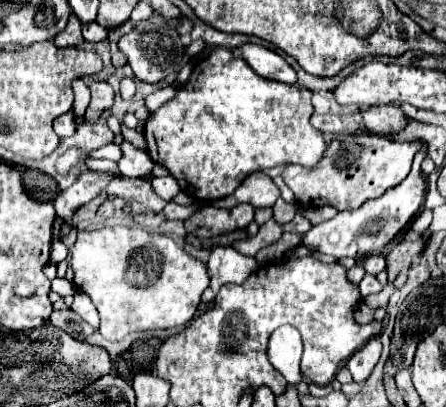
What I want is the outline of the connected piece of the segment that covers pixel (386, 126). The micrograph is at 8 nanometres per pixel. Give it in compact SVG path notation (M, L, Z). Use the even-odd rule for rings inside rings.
M389 104L389 106L373 106L361 112L361 122L371 132L397 134L399 130L403 130L403 126L407 126L409 118L401 112L401 108L397 108L397 104Z

